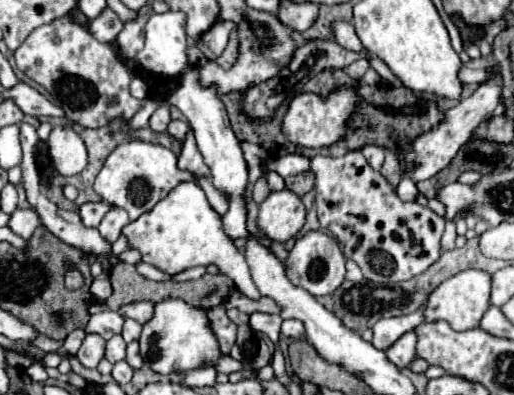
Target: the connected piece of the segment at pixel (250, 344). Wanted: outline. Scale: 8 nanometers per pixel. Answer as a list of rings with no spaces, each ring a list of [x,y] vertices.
[[[229,309],[227,315],[231,321],[237,323],[237,345],[243,355],[243,361],[241,361],[243,375],[255,377],[255,373],[271,361],[271,351],[269,351],[267,343],[263,339],[255,337],[255,333],[249,329],[249,325],[247,325],[249,315],[247,313],[241,313],[239,309]]]

